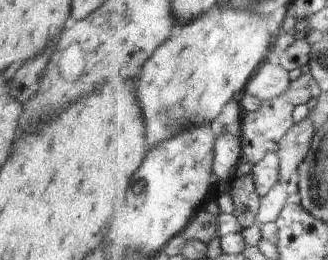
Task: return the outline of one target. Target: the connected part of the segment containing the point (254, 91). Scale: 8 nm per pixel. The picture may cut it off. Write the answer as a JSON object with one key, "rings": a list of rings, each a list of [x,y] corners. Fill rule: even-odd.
{"rings":[[[268,60],[259,68],[245,92],[263,102],[271,101],[287,94],[289,84],[291,84],[289,70]]]}

